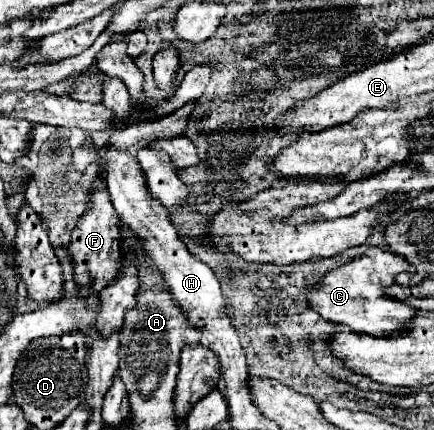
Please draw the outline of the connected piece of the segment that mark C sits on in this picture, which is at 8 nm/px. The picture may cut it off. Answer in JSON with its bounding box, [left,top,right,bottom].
[307,248,415,336]

